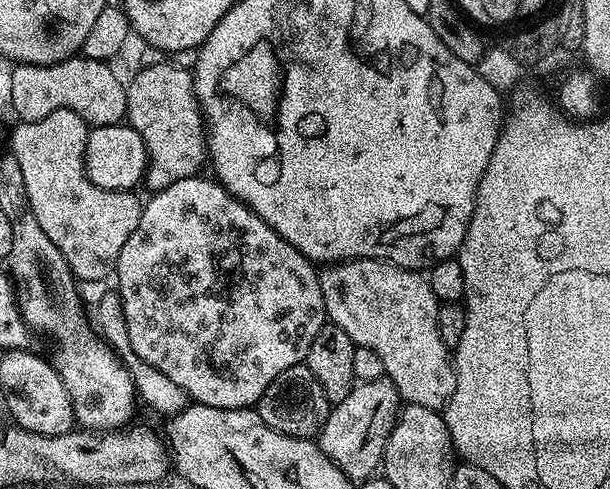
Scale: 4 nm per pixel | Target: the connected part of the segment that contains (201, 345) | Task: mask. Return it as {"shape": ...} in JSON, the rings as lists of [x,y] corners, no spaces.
{"shape":[[[201,175],[189,176],[180,182],[172,182],[164,190],[153,193],[142,206],[140,222],[136,230],[124,242],[124,250],[120,250],[116,277],[118,285],[116,291],[123,302],[124,318],[127,320],[128,338],[131,339],[132,350],[139,355],[143,363],[150,364],[166,376],[169,382],[186,392],[191,401],[207,404],[213,408],[250,408],[257,405],[258,399],[272,386],[272,382],[284,370],[305,361],[308,350],[312,346],[312,338],[327,323],[326,303],[320,290],[318,281],[320,272],[312,261],[296,246],[289,244],[268,222],[264,222],[247,204],[237,200],[230,191],[223,188],[217,179],[202,180]]]}

